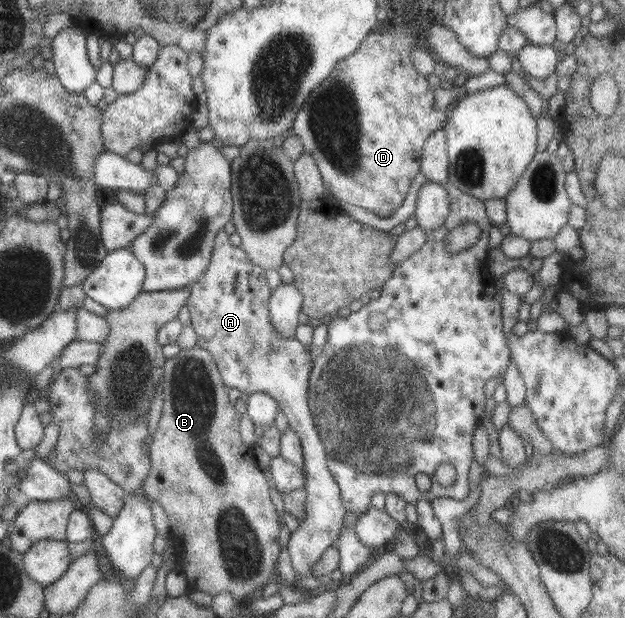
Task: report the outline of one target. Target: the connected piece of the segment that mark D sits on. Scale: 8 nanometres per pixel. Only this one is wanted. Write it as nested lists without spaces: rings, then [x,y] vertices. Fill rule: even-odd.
[[[388,25],[392,31],[386,31],[386,33],[380,33],[378,30],[373,32],[367,40],[364,41],[362,47],[358,52],[354,53],[350,57],[347,57],[344,61],[341,61],[336,71],[326,80],[323,85],[319,85],[314,92],[311,93],[310,99],[306,102],[304,110],[300,112],[298,118],[296,118],[295,129],[293,133],[301,137],[303,144],[305,145],[305,153],[316,158],[319,168],[321,169],[324,183],[328,190],[331,191],[332,196],[341,203],[350,203],[358,205],[358,207],[364,207],[364,209],[372,210],[372,213],[386,219],[390,217],[404,201],[406,193],[408,193],[408,187],[410,187],[410,181],[420,173],[420,151],[423,151],[423,145],[428,139],[430,139],[432,133],[438,132],[439,129],[444,127],[448,115],[444,111],[439,111],[434,107],[434,95],[430,91],[430,85],[428,81],[424,79],[425,75],[418,75],[416,69],[412,67],[412,61],[410,61],[410,49],[414,49],[419,43],[414,37],[414,31],[410,27],[394,27]]]

